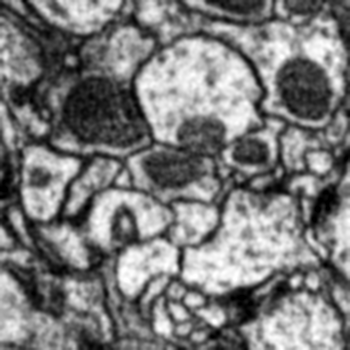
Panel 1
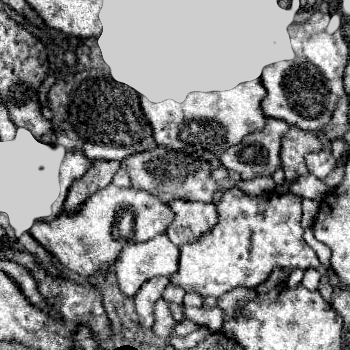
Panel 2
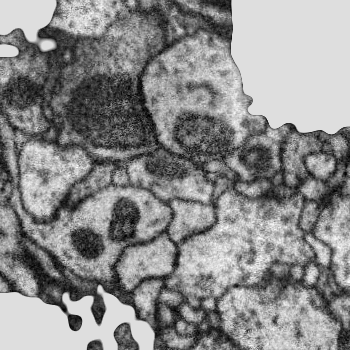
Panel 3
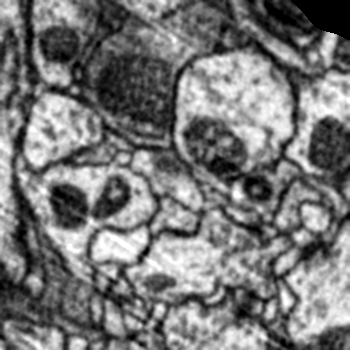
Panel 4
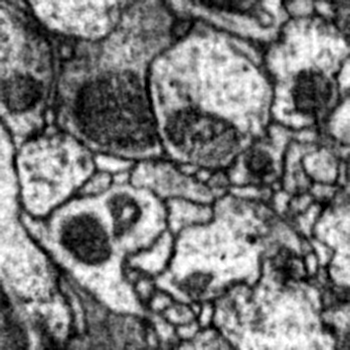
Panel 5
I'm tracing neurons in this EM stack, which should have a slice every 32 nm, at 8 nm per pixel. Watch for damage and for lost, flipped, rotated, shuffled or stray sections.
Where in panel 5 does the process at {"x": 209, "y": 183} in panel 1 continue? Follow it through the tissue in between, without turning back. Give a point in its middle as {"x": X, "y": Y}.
{"x": 164, "y": 180}

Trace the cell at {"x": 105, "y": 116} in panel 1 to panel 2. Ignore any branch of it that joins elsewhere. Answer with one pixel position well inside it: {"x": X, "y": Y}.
{"x": 96, "y": 108}

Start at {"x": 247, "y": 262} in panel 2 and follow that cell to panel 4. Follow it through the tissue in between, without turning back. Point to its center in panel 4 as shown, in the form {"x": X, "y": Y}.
{"x": 221, "y": 256}

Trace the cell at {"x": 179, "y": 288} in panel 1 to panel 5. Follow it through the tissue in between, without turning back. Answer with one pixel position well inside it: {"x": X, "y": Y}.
{"x": 161, "y": 301}

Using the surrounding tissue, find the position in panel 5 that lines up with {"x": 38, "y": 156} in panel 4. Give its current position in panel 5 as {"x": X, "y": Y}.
{"x": 40, "y": 205}

